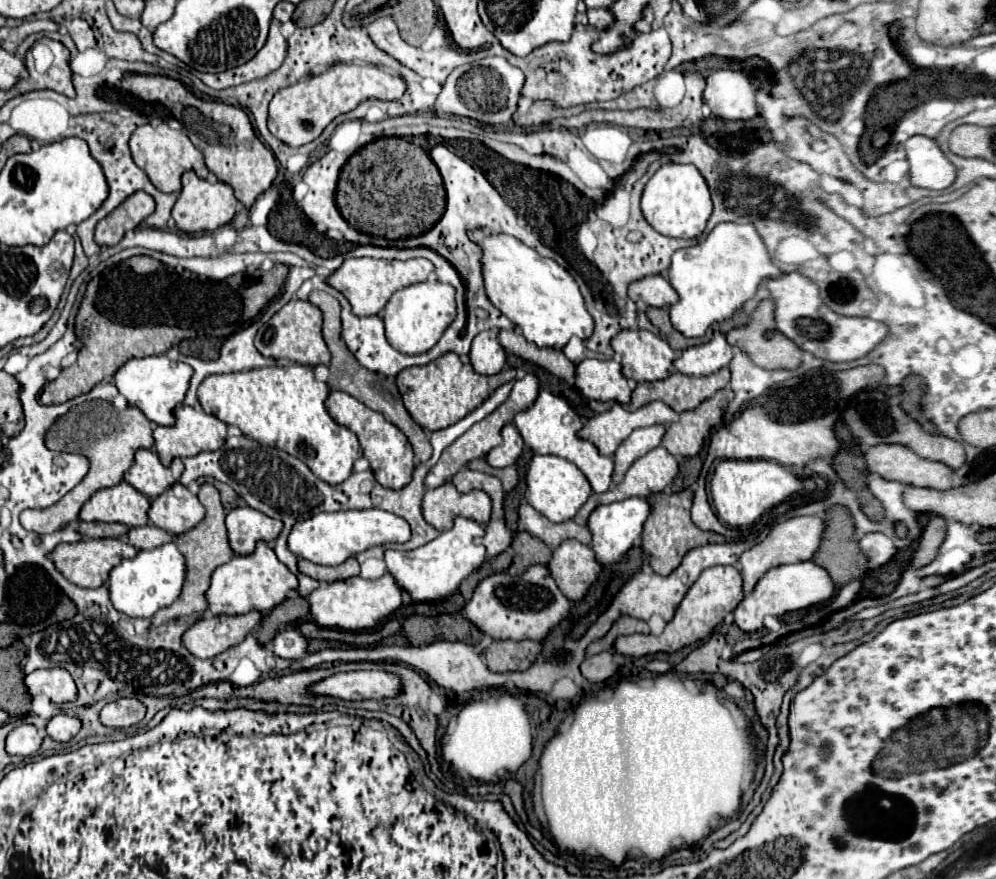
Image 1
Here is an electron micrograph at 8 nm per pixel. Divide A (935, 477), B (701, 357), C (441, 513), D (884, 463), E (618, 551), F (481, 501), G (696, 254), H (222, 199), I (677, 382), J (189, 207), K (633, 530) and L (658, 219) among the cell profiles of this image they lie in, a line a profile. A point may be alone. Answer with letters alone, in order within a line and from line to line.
A D
B
C F
E K
G
H J
I
L

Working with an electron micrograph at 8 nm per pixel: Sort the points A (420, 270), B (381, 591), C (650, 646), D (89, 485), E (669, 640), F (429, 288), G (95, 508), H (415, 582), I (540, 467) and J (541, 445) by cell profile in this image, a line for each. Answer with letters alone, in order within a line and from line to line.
A
B
C E
D
F
G
H
I
J

